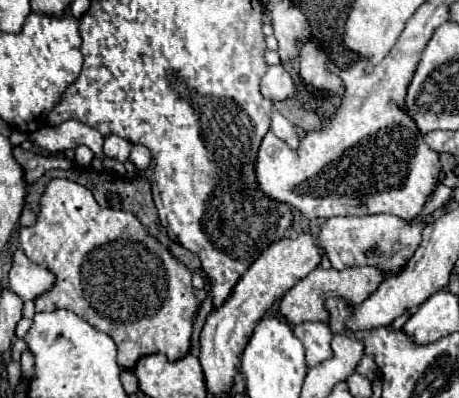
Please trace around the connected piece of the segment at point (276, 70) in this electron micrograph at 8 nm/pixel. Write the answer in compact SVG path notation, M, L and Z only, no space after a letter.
M282 64L268 68L268 72L264 74L264 78L260 82L260 92L262 92L264 98L272 100L274 104L294 96L292 78L290 78L290 74L286 72L286 68Z

